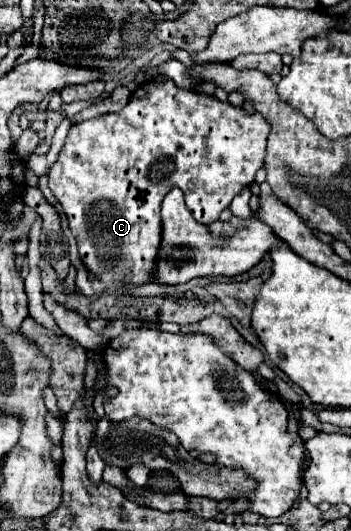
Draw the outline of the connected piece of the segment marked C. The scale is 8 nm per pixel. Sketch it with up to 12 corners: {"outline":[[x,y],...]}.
{"outline":[[142,83],[72,125],[48,181],[88,275],[150,283],[160,203],[214,223],[260,113]]}

